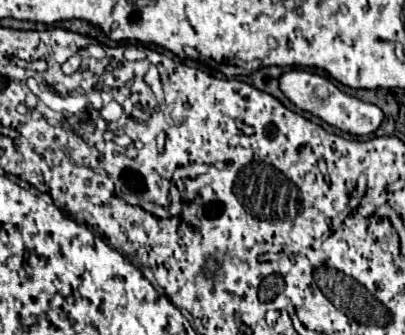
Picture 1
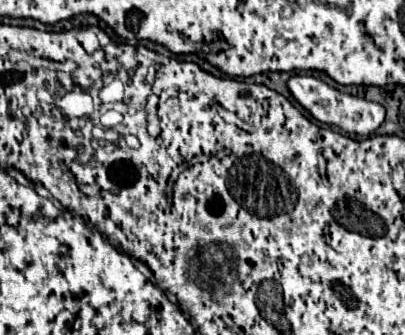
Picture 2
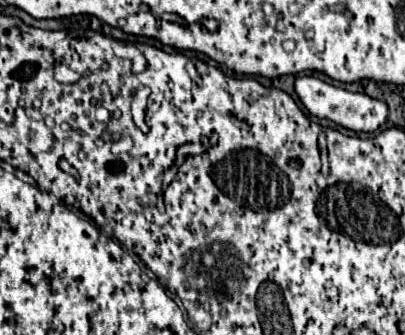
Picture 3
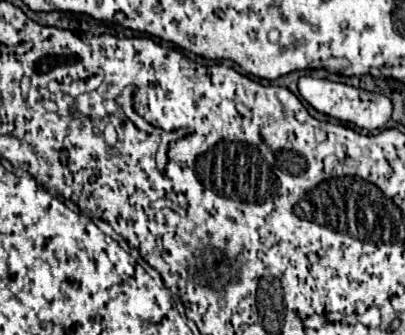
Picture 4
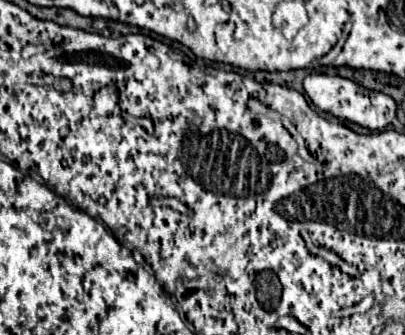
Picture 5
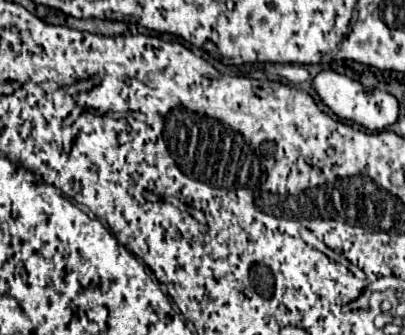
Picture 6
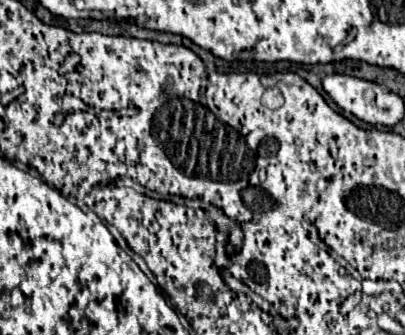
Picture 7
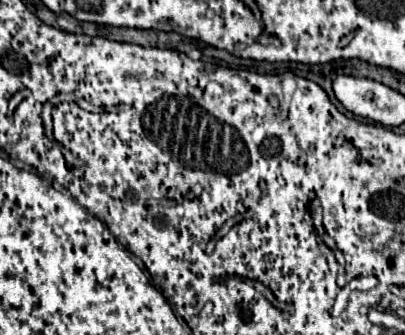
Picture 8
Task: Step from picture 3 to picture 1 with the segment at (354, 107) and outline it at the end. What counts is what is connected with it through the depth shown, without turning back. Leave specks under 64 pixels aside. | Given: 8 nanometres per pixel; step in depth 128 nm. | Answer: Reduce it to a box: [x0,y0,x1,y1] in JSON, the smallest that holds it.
[278,70,384,136]

